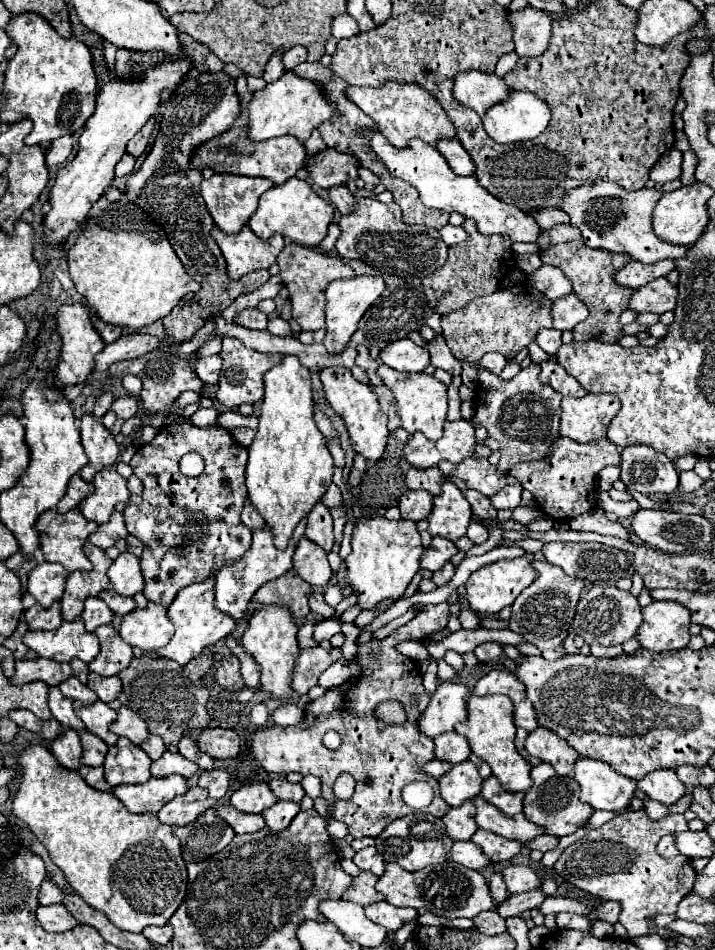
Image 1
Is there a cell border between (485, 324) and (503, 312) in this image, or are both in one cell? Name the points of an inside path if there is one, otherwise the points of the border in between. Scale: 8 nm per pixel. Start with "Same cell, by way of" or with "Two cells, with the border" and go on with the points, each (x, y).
Same cell, by way of (491, 314)

